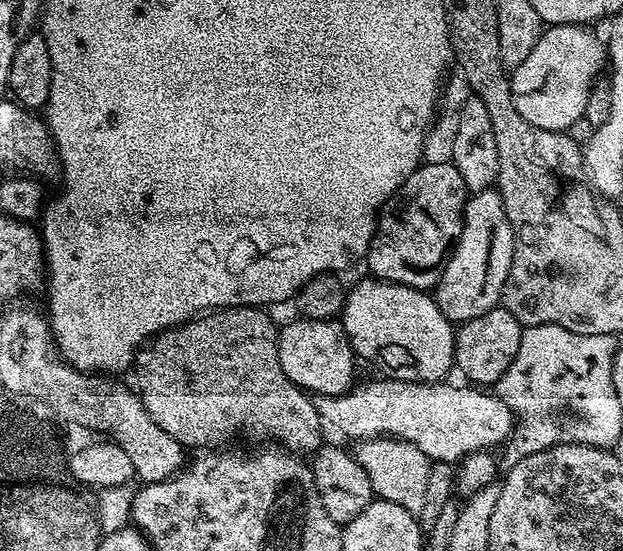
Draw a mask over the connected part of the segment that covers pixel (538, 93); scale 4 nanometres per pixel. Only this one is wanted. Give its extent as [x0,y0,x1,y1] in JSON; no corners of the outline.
[510,23,605,131]

